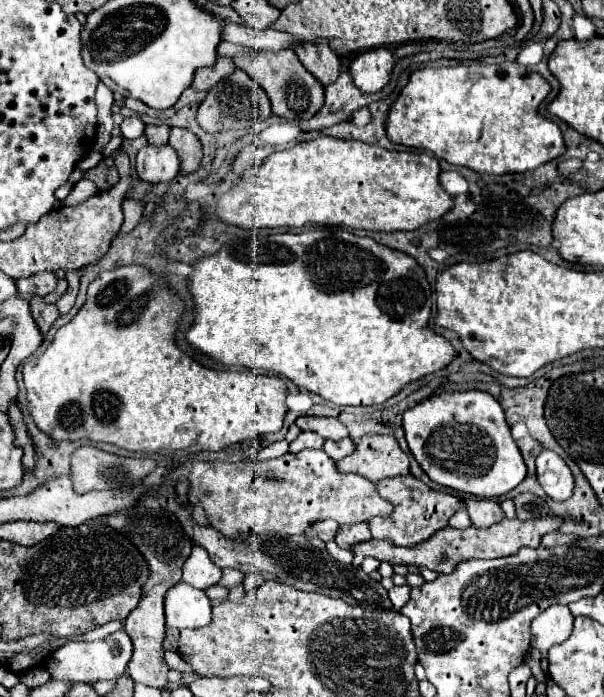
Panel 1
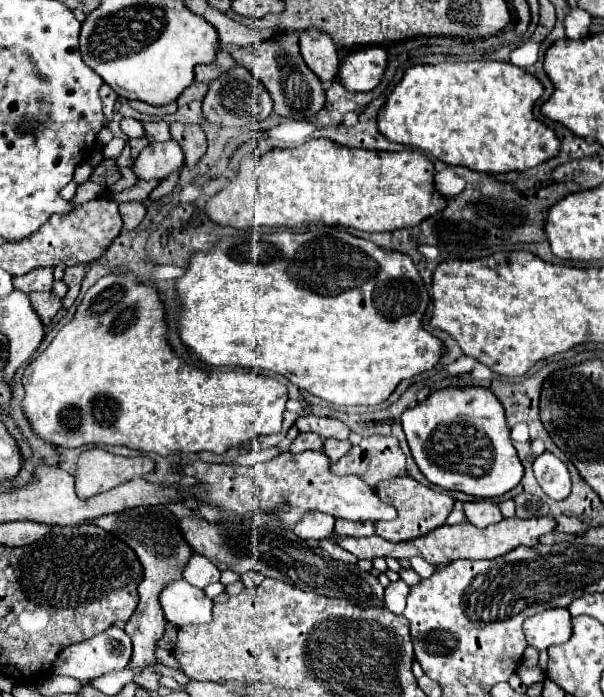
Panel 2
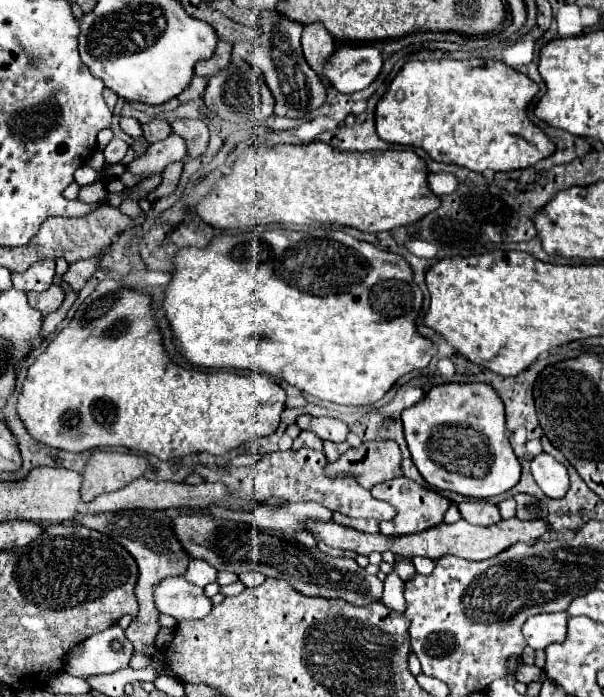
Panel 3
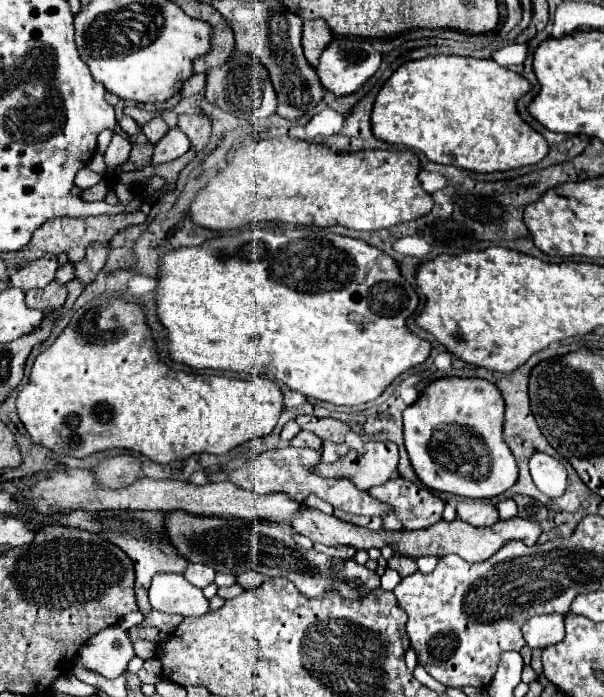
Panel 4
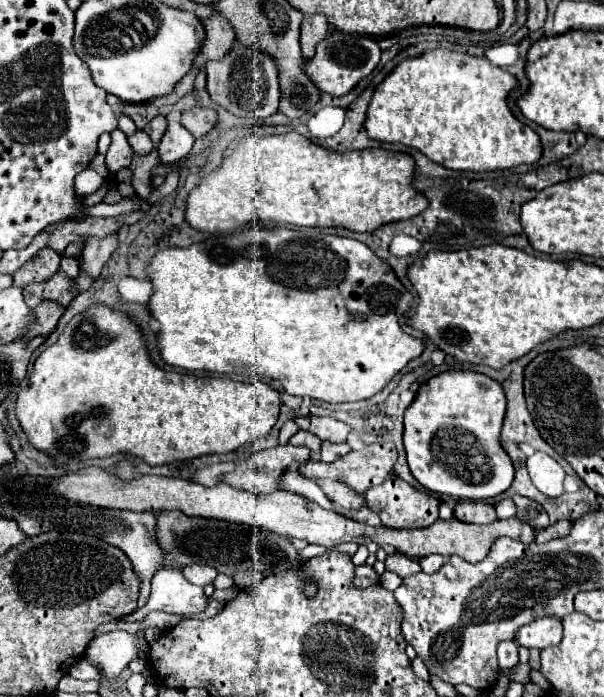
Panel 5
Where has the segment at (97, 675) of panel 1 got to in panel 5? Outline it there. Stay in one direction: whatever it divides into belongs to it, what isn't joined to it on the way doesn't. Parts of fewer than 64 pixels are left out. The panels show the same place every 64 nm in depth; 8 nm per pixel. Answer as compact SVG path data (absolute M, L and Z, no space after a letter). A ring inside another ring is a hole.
M114 630L96 636L86 652L84 658L98 666L100 672L108 678L114 680L120 676L120 672L138 656L138 650L134 646L134 634L128 634L124 630Z

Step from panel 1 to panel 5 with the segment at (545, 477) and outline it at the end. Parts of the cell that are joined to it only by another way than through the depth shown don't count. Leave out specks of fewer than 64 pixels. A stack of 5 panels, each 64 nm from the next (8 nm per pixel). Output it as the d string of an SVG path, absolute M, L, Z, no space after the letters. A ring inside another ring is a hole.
M534 452L528 458L526 466L528 466L528 474L530 474L534 486L542 494L546 494L550 498L558 498L564 492L562 482L564 482L566 472L554 458L550 458L544 452Z

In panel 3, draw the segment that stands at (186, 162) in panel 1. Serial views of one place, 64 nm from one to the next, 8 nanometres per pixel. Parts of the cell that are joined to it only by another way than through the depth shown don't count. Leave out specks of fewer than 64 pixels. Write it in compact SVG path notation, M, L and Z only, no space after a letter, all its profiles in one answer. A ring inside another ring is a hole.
M176 120L172 122L172 132L186 142L190 158L198 158L206 152L208 128L202 120Z

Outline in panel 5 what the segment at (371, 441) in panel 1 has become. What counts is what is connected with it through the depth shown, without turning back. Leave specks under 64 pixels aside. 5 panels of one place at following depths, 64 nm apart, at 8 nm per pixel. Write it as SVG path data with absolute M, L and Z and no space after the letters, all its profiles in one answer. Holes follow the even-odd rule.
M380 442L380 444L370 444L364 450L360 450L360 452L352 450L352 452L348 452L346 456L342 456L340 460L336 460L332 464L326 464L326 462L320 462L320 460L312 460L306 466L302 466L302 474L306 478L314 478L314 480L330 478L330 480L346 482L350 488L354 488L356 492L364 494L368 488L382 484L390 476L392 468L396 464L396 456L398 456L396 454L396 446L392 442Z

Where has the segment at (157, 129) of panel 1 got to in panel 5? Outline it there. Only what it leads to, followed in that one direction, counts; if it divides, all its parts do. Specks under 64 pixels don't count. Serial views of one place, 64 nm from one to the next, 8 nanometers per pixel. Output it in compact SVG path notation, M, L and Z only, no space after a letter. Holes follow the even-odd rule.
M156 116L152 122L148 122L144 126L144 132L152 138L154 144L158 144L160 138L164 136L164 132L166 132L166 118L164 116Z

